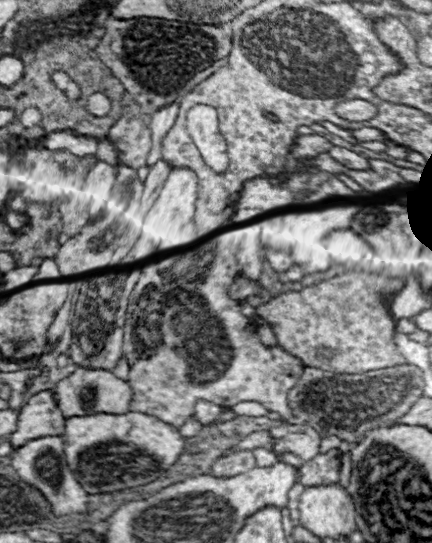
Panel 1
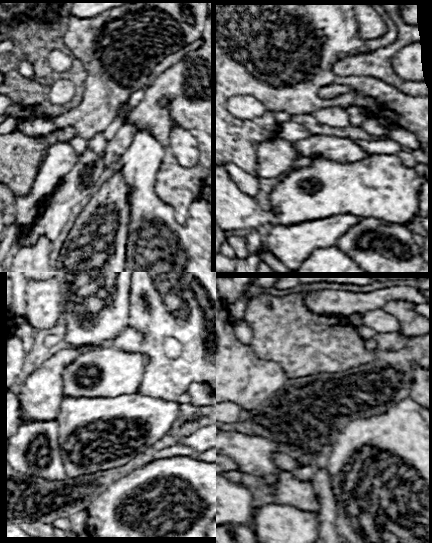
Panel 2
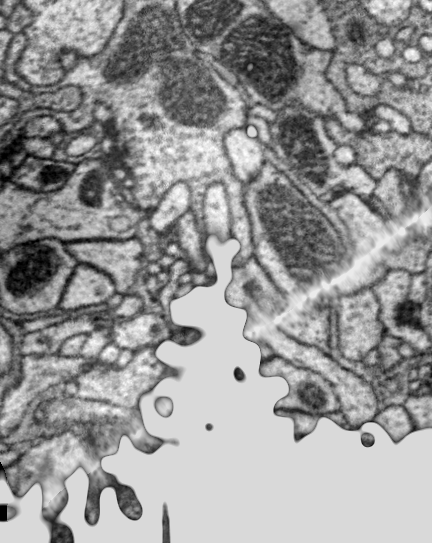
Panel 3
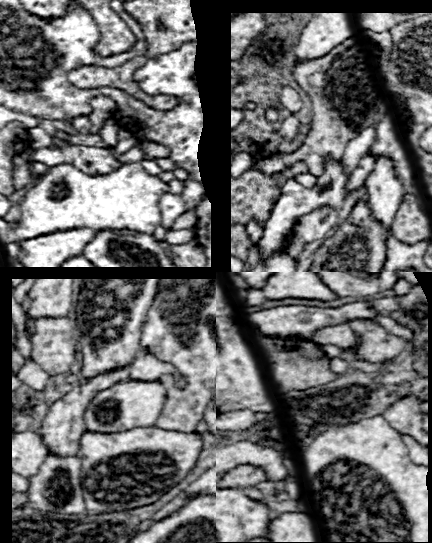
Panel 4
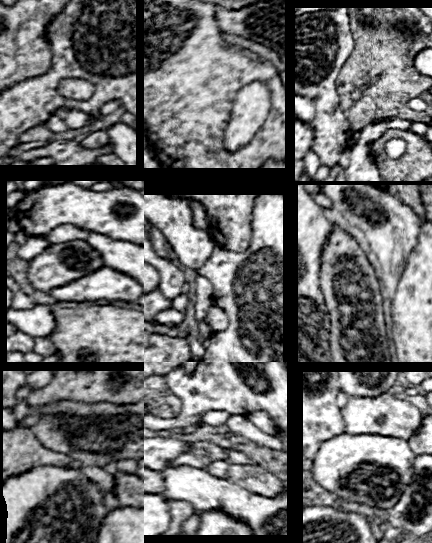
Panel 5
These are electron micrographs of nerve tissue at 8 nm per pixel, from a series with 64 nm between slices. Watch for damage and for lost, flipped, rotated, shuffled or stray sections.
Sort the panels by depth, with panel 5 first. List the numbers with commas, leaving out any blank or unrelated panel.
5, 1, 2, 4, 3

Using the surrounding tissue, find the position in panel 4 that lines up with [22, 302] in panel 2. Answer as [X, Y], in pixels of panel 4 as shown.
[32, 345]

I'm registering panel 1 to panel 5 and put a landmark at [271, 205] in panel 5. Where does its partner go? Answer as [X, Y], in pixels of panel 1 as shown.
[176, 192]

